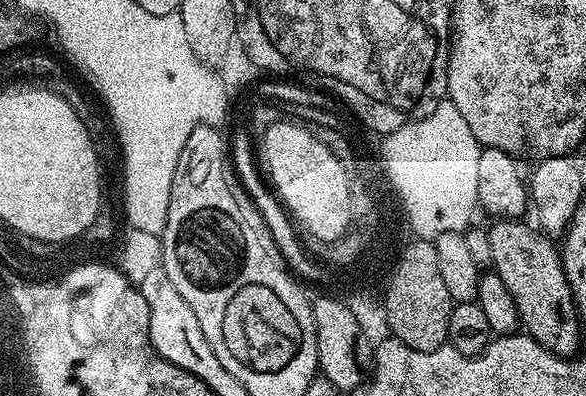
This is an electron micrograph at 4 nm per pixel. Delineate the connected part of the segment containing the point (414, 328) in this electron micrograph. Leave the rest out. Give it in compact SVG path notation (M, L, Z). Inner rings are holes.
M433 241L410 242L403 248L398 260L401 263L398 277L393 279L393 285L385 292L391 335L408 344L408 348L416 348L420 352L432 352L447 345L452 303L448 288L440 277L440 264L436 260Z

